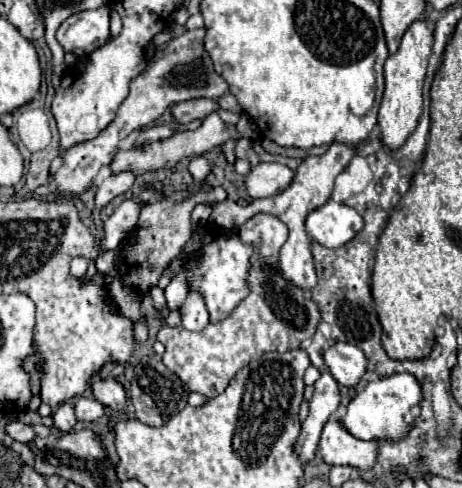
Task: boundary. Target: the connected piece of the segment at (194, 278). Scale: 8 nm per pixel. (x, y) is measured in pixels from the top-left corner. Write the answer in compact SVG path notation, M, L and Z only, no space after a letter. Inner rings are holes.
M214 224L202 226L202 238L200 238L200 248L188 256L176 256L168 264L168 276L174 278L178 272L186 272L186 284L190 290L196 290L202 294L206 300L206 308L210 314L210 322L220 322L224 320L250 292L248 288L248 270L250 270L250 256L254 246L244 244L240 236L232 230L222 230L216 226L218 232L214 232ZM220 234L224 236L224 250L214 248L214 236Z

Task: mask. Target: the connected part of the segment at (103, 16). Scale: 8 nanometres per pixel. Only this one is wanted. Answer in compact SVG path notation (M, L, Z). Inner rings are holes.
M106 6L98 10L84 10L72 14L56 32L56 40L62 44L64 52L72 52L78 58L92 54L92 50L104 46L110 36L110 12Z

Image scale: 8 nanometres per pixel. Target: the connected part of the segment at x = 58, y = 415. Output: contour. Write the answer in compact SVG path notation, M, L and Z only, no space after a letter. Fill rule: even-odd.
M64 402L64 404L60 404L60 406L54 410L52 418L54 418L56 428L62 430L62 432L70 432L70 430L74 430L74 426L78 424L72 402Z

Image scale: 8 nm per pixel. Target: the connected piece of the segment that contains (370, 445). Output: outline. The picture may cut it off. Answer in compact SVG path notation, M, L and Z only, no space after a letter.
M328 420L320 436L320 454L326 464L344 464L366 472L378 464L378 440L358 440L338 420Z

